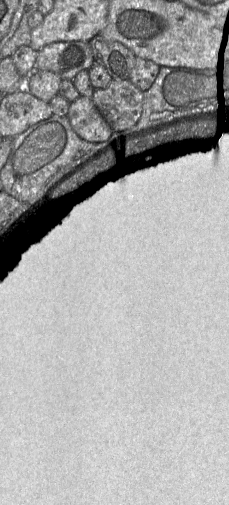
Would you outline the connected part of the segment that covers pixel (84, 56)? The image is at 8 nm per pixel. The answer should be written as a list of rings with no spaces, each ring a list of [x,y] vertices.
[[[55,42],[38,51],[35,70],[51,71],[62,80],[73,80],[80,71],[89,70],[94,61],[89,42]]]

